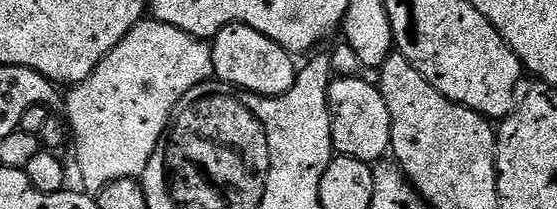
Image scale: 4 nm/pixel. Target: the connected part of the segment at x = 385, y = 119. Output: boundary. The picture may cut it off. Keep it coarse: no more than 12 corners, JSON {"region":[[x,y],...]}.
{"region":[[363,75],[327,92],[331,147],[378,163],[391,153],[389,107]]}

